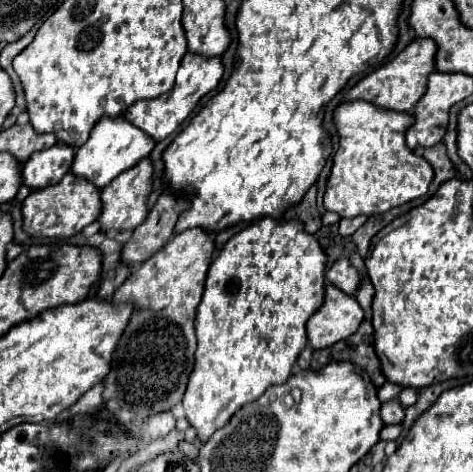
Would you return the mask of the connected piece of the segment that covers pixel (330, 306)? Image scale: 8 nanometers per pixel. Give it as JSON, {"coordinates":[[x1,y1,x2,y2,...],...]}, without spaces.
{"coordinates":[[325,286,323,306,309,318,307,336,313,348,331,346,351,336,363,320,363,310,351,294,343,294,337,286]]}

